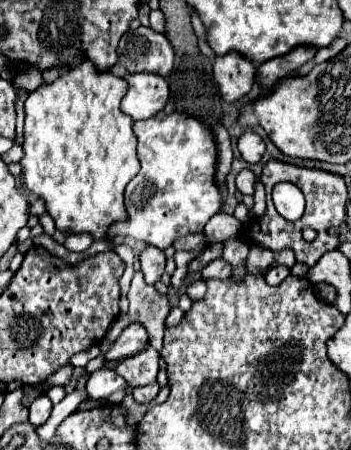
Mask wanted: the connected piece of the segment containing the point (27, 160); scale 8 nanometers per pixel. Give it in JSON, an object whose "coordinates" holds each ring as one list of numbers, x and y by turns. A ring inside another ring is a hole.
{"coordinates":[[90,59,78,67,64,71,56,81,42,83,26,99,26,123,24,123,24,159,22,165,22,189,40,195,46,201,48,213,56,221,60,231,92,233,94,239,106,237,106,229,114,221,122,221,124,213,124,189,130,179,140,171,136,159,136,133,134,121,120,111,120,101,128,91,124,77,110,71,98,71]]}

